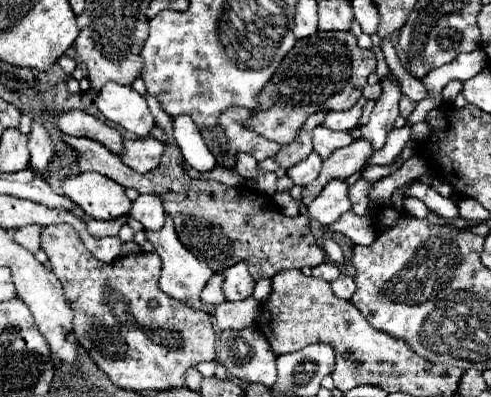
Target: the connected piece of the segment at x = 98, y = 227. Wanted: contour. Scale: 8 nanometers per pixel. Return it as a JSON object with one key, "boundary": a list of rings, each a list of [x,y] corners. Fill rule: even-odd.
{"boundary":[[[121,217],[119,223],[117,221],[87,221],[87,231],[91,235],[97,235],[97,237],[107,237],[107,235],[117,235],[119,233],[119,227],[127,223],[127,217]]]}

